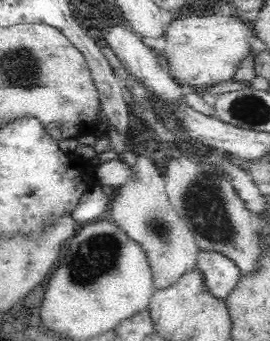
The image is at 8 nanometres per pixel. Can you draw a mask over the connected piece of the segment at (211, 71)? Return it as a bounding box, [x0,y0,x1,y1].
[164,16,252,95]

